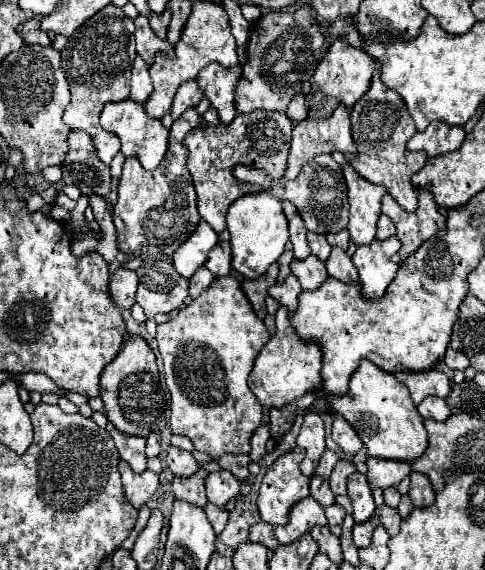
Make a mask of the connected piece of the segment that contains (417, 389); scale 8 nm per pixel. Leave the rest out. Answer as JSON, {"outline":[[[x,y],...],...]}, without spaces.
{"outline":[[[436,369],[402,371],[402,373],[396,373],[396,379],[408,387],[410,397],[416,405],[428,395],[446,397],[450,391],[450,379],[442,371],[436,371]]]}

